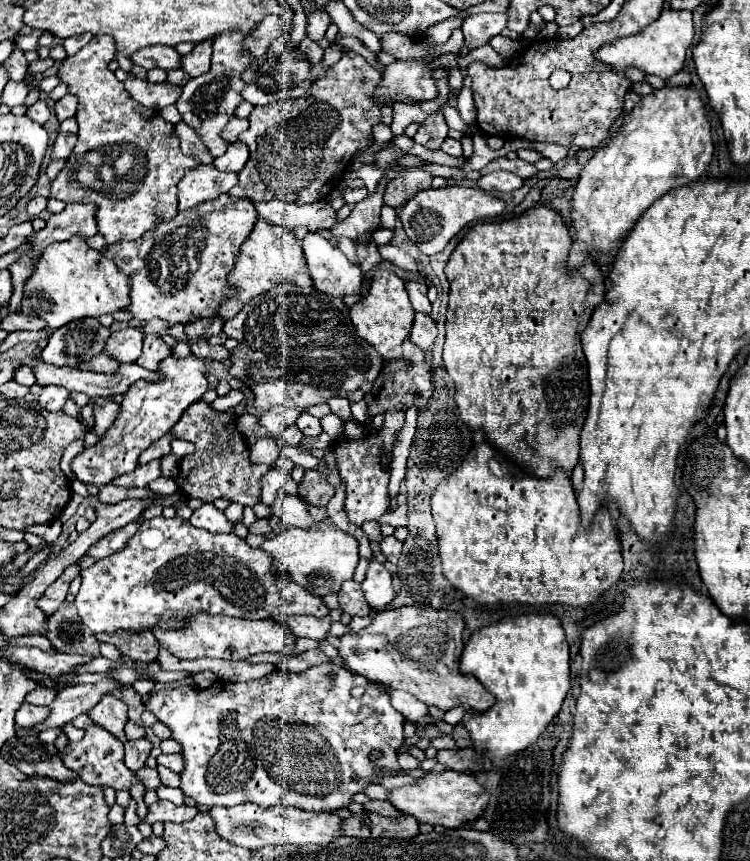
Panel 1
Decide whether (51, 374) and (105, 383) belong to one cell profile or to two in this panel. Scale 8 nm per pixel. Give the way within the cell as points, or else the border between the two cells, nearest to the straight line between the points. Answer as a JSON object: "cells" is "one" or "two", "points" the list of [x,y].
{"cells":"one","points":[[77,376]]}

